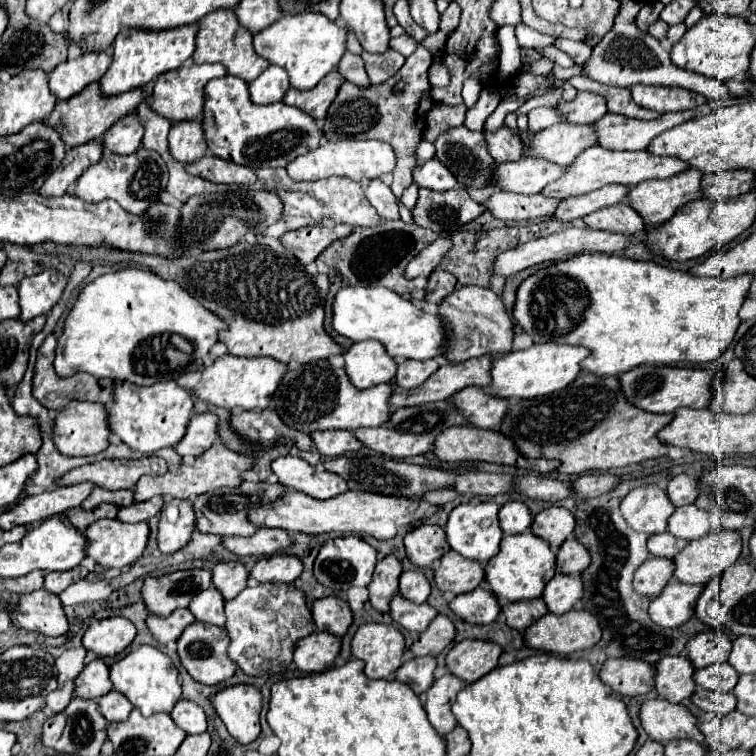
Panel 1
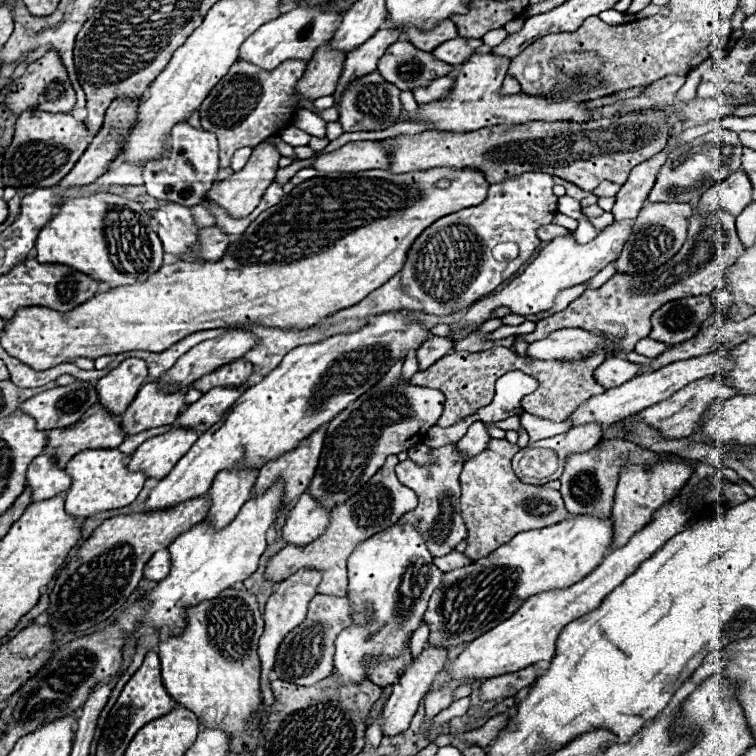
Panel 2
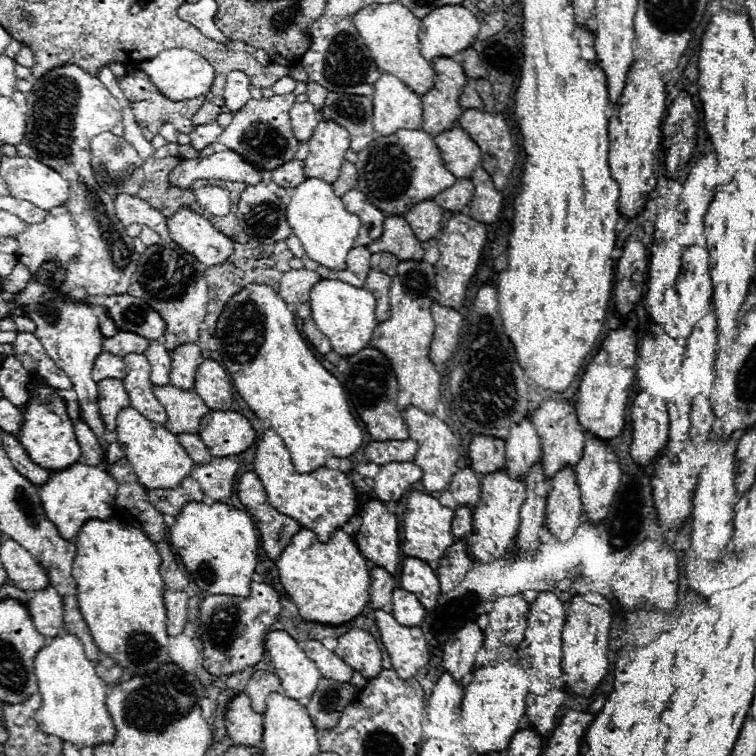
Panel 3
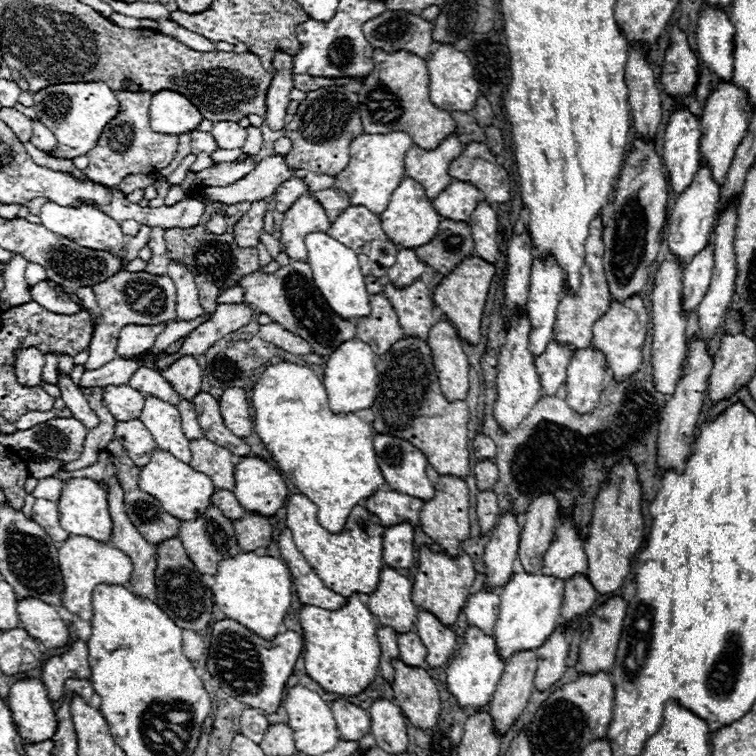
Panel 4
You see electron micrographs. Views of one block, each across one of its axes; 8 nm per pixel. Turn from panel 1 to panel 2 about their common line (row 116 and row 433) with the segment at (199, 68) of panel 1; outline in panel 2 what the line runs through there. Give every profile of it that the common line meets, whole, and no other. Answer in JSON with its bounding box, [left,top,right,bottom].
[128,428,198,478]

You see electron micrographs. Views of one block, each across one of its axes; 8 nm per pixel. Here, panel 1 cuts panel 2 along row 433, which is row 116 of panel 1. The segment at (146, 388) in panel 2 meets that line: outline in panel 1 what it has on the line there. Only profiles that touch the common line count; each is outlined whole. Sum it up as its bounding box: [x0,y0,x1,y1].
[104,112,144,154]

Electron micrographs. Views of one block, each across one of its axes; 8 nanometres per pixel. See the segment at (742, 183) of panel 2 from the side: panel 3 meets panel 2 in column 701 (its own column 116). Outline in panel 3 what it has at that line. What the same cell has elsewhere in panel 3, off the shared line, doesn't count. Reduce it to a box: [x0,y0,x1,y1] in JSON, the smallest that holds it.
[114,194,170,240]

